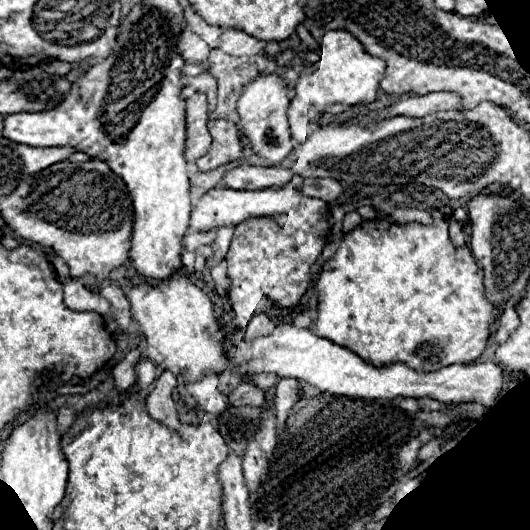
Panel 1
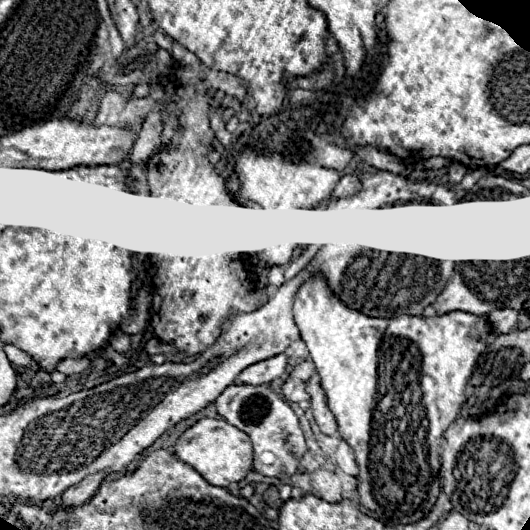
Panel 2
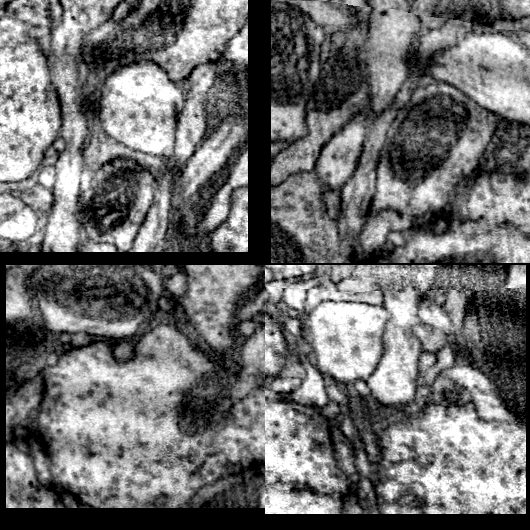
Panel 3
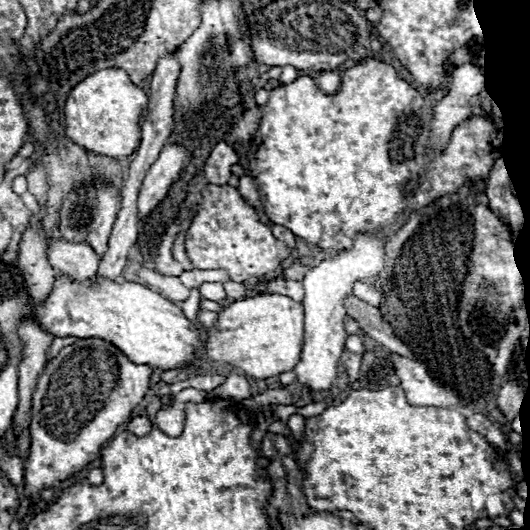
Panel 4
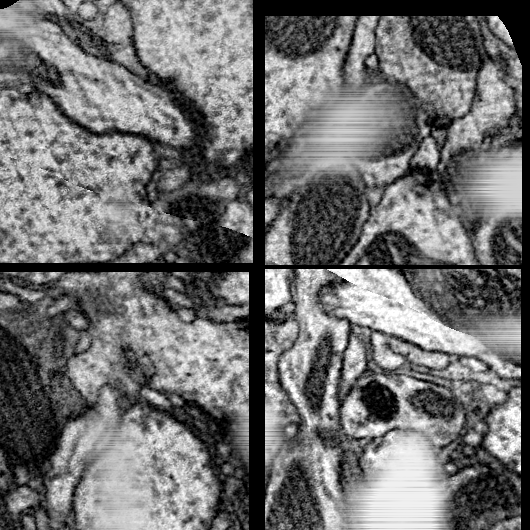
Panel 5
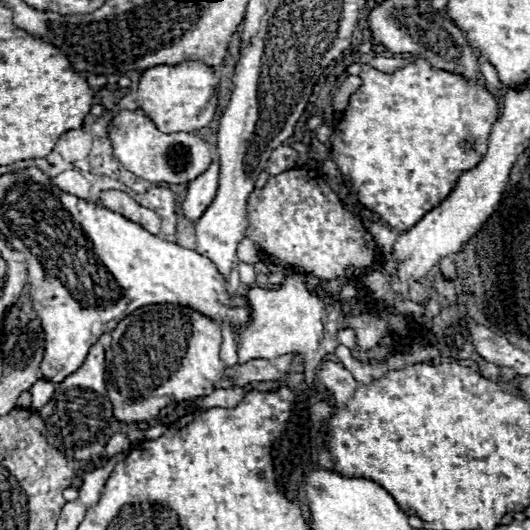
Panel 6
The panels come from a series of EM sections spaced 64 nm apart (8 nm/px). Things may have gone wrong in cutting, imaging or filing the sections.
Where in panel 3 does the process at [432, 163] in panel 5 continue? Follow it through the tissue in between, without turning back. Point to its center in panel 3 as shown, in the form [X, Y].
[333, 197]

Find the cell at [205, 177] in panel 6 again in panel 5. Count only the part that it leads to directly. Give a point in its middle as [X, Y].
[354, 364]

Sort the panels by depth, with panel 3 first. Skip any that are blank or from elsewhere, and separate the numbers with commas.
3, 4, 1, 6, 2, 5

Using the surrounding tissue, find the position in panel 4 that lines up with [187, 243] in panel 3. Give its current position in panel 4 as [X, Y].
[160, 243]

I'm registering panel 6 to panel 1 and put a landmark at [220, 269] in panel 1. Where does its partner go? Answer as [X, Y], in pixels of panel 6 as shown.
[271, 260]

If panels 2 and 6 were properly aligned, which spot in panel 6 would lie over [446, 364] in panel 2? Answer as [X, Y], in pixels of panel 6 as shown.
[61, 321]

